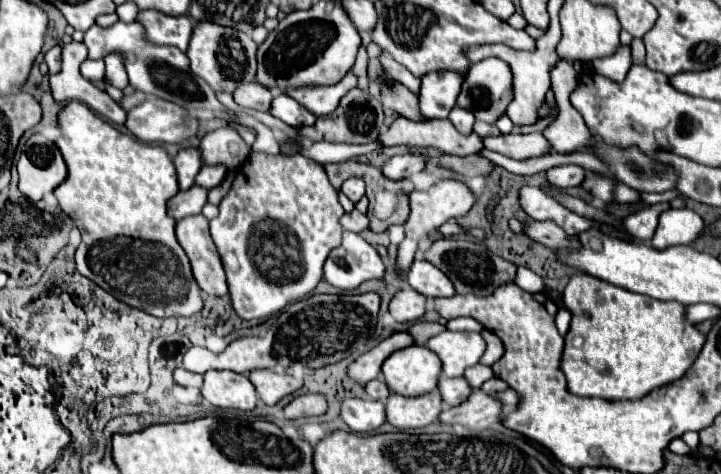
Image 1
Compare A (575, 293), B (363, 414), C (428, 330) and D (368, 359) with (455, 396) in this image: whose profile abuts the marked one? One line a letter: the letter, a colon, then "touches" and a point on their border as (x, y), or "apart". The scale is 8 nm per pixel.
A: apart
B: apart
C: apart
D: apart

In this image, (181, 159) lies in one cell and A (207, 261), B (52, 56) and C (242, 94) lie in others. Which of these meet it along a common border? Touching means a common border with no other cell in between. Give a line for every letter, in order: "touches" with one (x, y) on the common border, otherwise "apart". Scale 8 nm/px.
A: apart
B: apart
C: apart

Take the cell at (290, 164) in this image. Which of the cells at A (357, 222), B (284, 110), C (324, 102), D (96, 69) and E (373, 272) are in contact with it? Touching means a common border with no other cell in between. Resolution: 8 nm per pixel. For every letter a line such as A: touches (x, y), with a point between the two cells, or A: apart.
A: touches (340, 222)
B: apart
C: apart
D: apart
E: touches (329, 254)

